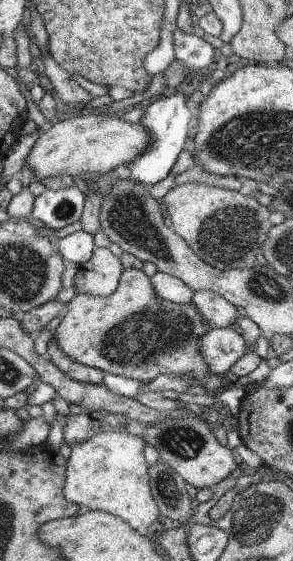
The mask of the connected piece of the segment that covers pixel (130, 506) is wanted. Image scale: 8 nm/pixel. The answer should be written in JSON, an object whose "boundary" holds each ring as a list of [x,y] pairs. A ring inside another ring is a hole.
{"boundary":[[[98,432],[84,442],[66,446],[70,454],[64,460],[64,498],[84,510],[114,514],[128,522],[132,530],[146,532],[146,526],[160,520],[160,512],[150,494],[150,476],[142,456],[144,446],[142,438],[126,432]]]}

